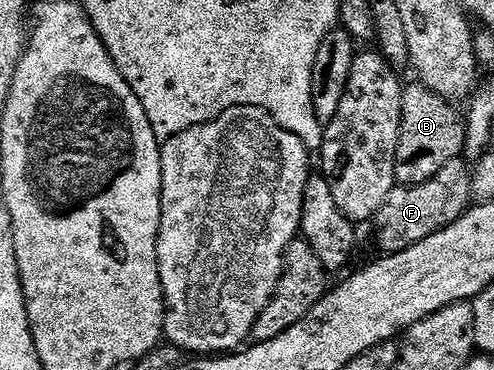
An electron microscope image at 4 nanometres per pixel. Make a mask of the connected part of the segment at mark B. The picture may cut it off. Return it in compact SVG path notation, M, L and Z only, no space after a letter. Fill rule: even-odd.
M420 83L406 84L401 95L401 134L397 144L397 162L395 163L395 175L397 185L418 185L427 183L427 179L434 177L440 169L447 167L451 159L462 156L465 153L465 127L466 118L457 110L458 106L441 97L435 91Z

